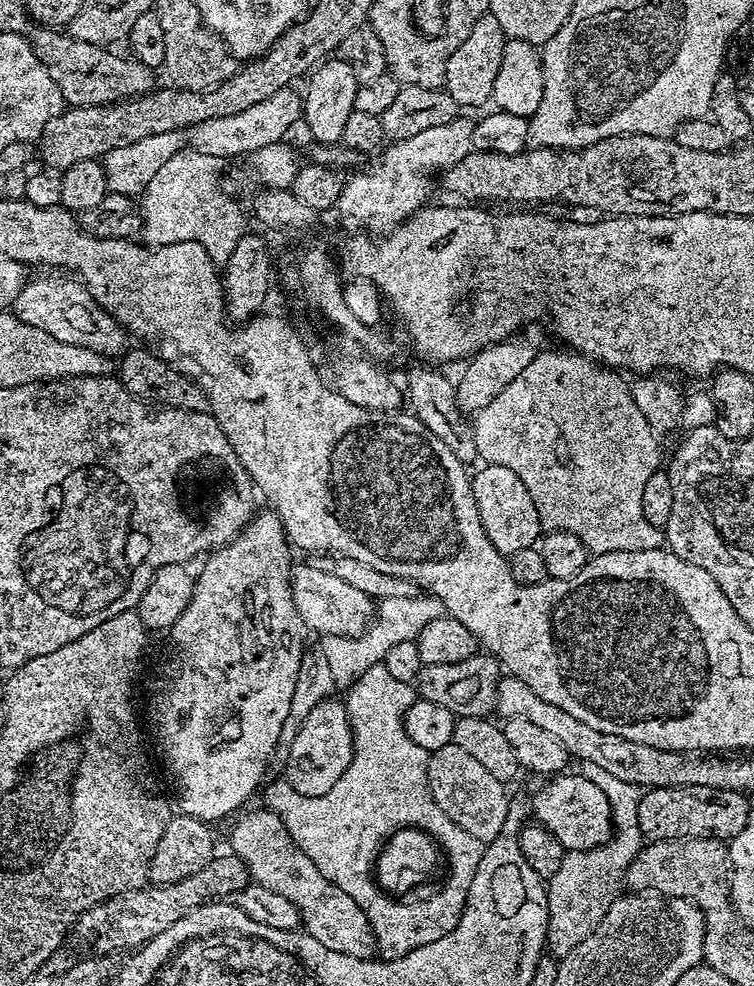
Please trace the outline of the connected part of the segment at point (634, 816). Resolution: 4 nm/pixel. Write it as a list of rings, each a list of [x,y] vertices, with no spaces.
[[[583,762],[582,774],[602,794],[612,807],[612,837],[600,848],[591,848],[586,852],[568,852],[562,858],[558,872],[546,880],[548,894],[548,938],[546,948],[553,957],[563,958],[567,952],[574,950],[578,942],[586,942],[592,931],[602,922],[606,910],[617,899],[616,883],[624,878],[624,871],[640,853],[642,837],[638,826],[638,802],[642,792],[630,782],[614,778],[614,774],[594,766],[594,762]]]

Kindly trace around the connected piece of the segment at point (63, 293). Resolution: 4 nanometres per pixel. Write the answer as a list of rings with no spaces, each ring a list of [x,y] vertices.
[[[48,276],[42,277],[41,280],[31,279],[20,291],[20,298],[14,305],[15,311],[22,322],[38,330],[44,330],[58,343],[88,347],[113,358],[123,356],[130,348],[129,333],[113,313],[97,304],[83,283],[73,280],[51,280]]]

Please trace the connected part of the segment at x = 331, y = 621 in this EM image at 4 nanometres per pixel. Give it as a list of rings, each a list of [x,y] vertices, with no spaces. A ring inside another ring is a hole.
[[[297,563],[292,569],[292,601],[302,618],[305,629],[320,632],[325,636],[360,636],[373,620],[374,601],[360,590],[355,589],[341,578],[326,574],[314,567],[313,563]]]

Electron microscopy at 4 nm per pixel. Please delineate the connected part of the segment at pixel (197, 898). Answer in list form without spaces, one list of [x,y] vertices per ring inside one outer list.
[[[234,854],[227,855],[217,855],[198,874],[192,874],[173,884],[145,886],[104,901],[80,916],[74,929],[75,935],[89,940],[100,954],[115,953],[115,948],[134,950],[147,944],[155,936],[162,934],[162,930],[170,930],[174,922],[186,918],[194,910],[235,897],[237,892],[247,887],[250,883],[247,866]]]

